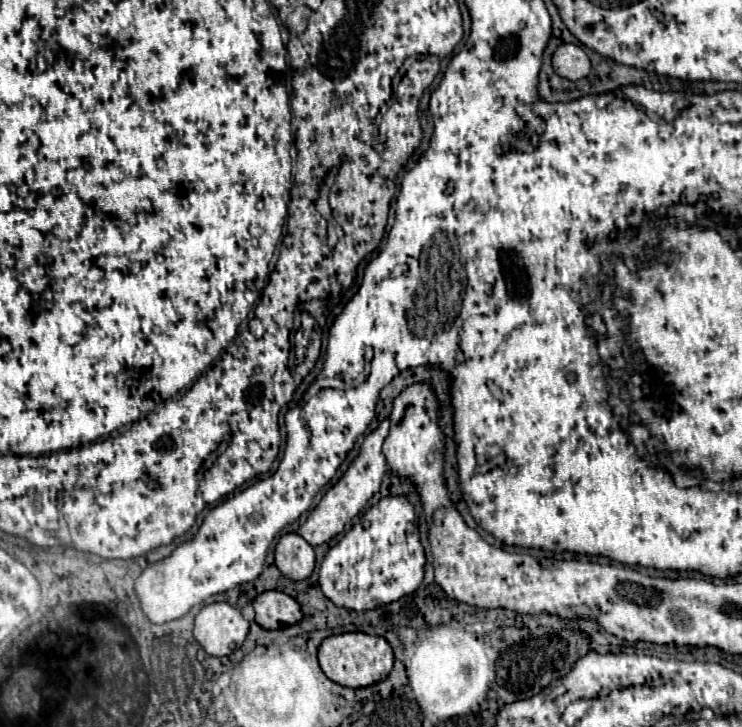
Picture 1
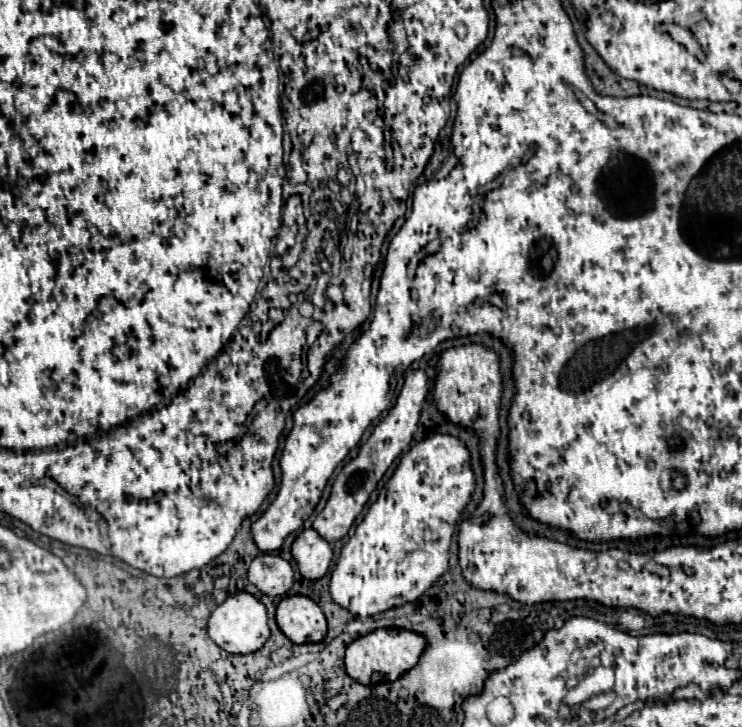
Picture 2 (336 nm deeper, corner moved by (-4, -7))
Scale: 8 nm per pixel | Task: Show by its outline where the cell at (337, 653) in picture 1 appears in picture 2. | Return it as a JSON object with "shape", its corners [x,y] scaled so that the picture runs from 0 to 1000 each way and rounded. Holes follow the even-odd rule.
{"shape":[[[507,865],[491,876],[477,879],[466,890],[466,926],[488,939],[488,942],[509,942],[509,939],[523,939],[534,937],[539,928],[544,928],[550,920],[555,920],[563,912],[563,904],[571,893],[571,876],[555,868],[542,868],[542,865]]]}

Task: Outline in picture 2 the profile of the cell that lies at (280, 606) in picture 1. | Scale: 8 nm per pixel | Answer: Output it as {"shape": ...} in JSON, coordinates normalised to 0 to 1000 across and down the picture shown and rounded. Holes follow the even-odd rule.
{"shape":[[[385,818],[372,835],[372,857],[394,884],[429,884],[439,876],[439,851],[431,835],[410,818]]]}

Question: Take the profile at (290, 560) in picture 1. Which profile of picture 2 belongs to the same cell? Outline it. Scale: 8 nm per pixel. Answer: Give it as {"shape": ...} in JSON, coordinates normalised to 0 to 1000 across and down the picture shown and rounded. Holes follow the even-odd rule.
{"shape":[[[410,728],[394,747],[394,766],[410,796],[426,799],[439,791],[447,772],[447,752],[423,730]]]}

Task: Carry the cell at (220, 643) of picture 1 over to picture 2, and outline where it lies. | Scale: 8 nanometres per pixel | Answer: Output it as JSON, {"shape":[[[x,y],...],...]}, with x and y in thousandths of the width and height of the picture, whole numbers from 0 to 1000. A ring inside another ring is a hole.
{"shape":[[[318,816],[318,818],[310,818],[299,832],[294,832],[288,843],[283,846],[280,873],[296,893],[307,898],[334,901],[334,898],[348,895],[364,876],[364,865],[358,854],[361,854],[358,835],[345,821],[340,821],[337,816]]]}

